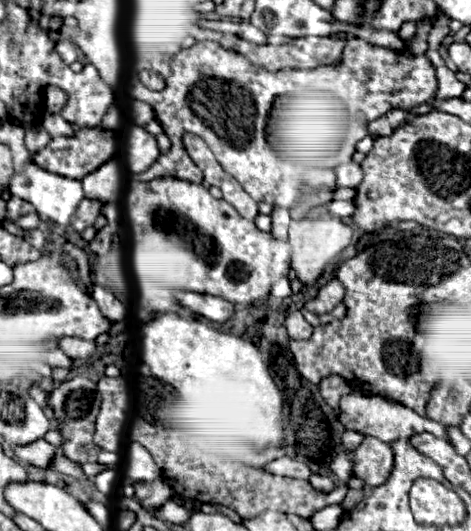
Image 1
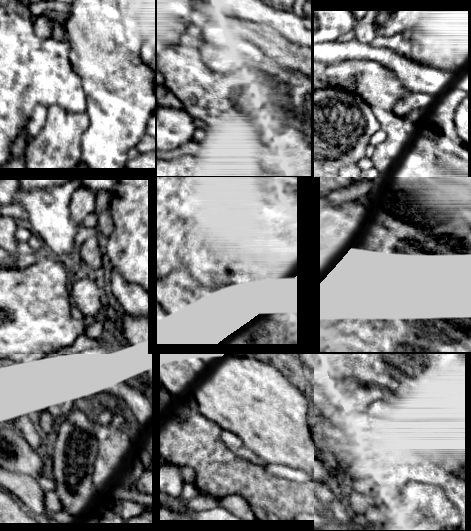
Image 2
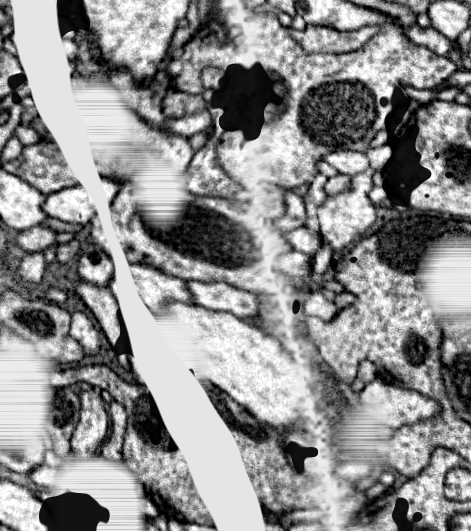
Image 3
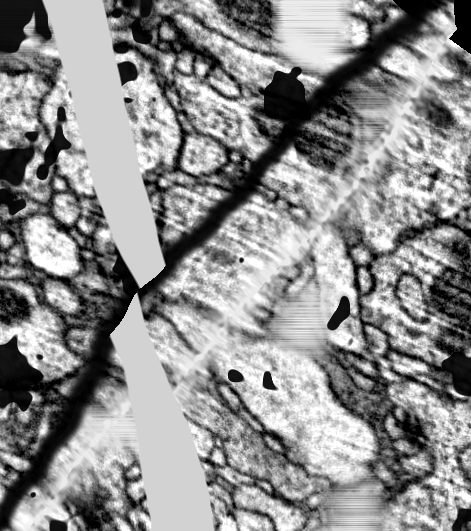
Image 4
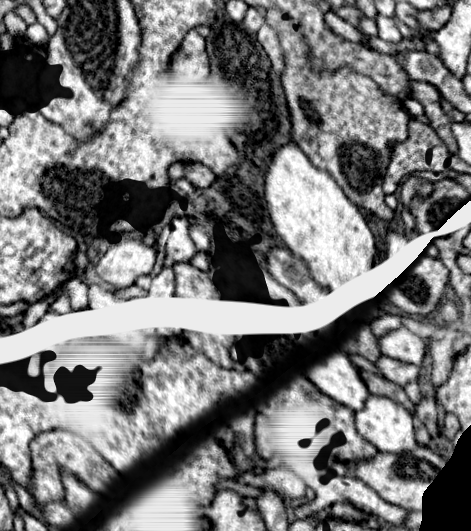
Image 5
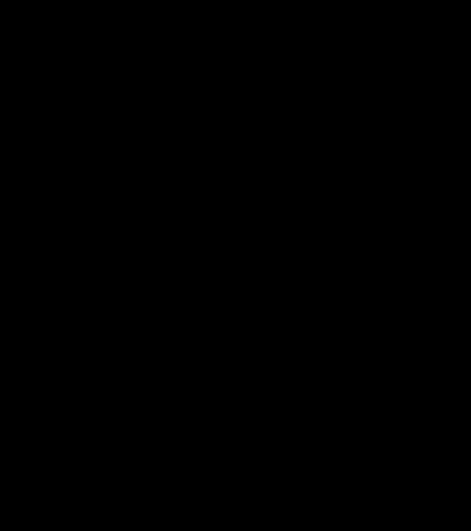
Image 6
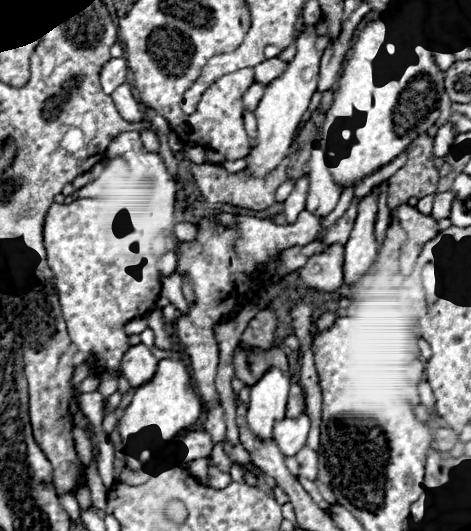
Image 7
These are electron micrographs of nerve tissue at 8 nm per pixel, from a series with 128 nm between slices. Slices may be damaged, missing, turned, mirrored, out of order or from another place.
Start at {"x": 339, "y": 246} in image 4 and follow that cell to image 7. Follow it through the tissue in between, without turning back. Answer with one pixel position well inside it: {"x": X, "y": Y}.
{"x": 278, "y": 113}

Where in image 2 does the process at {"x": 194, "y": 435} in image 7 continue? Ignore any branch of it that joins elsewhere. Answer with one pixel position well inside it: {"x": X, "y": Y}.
{"x": 82, "y": 204}

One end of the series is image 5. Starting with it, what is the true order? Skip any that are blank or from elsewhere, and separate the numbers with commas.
5, 3, 1, 2, 4, 7

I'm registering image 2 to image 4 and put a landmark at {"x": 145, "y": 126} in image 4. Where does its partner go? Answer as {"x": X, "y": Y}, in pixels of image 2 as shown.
{"x": 123, "y": 95}

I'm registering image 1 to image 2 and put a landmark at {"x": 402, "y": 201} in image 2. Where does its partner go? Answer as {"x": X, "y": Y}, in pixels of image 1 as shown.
{"x": 414, "y": 255}

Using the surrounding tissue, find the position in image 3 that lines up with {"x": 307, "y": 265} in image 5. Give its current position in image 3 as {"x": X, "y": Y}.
{"x": 214, "y": 308}

